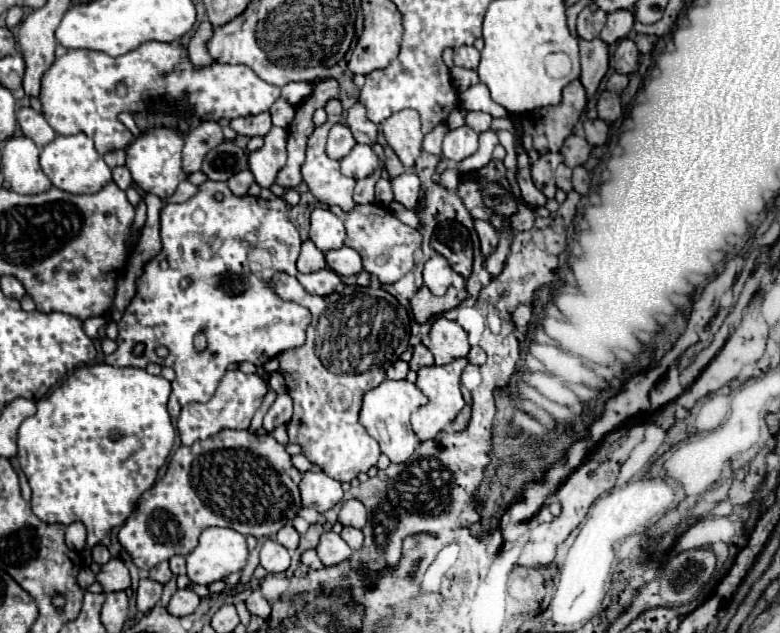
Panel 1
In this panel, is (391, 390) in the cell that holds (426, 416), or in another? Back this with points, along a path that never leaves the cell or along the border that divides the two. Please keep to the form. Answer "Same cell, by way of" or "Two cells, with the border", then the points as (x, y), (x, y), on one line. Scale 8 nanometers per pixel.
Two cells, with the border (415, 383), (428, 399), (428, 403), (418, 408), (410, 418), (413, 431), (420, 439), (420, 442)

